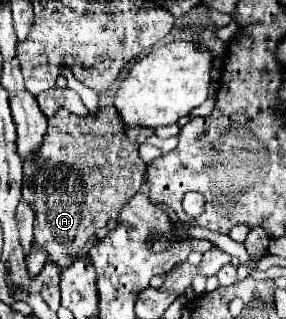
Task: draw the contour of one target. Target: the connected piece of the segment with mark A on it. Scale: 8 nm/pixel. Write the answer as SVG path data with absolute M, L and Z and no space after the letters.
M113 106L101 108L95 116L85 118L67 112L65 108L49 118L47 134L39 146L39 156L34 161L23 162L22 201L35 212L35 244L47 248L47 262L55 264L59 272L69 268L83 252L89 240L99 228L105 228L109 220L117 218L121 208L139 192L145 180L145 164L139 158L139 144L125 134L123 120Z

